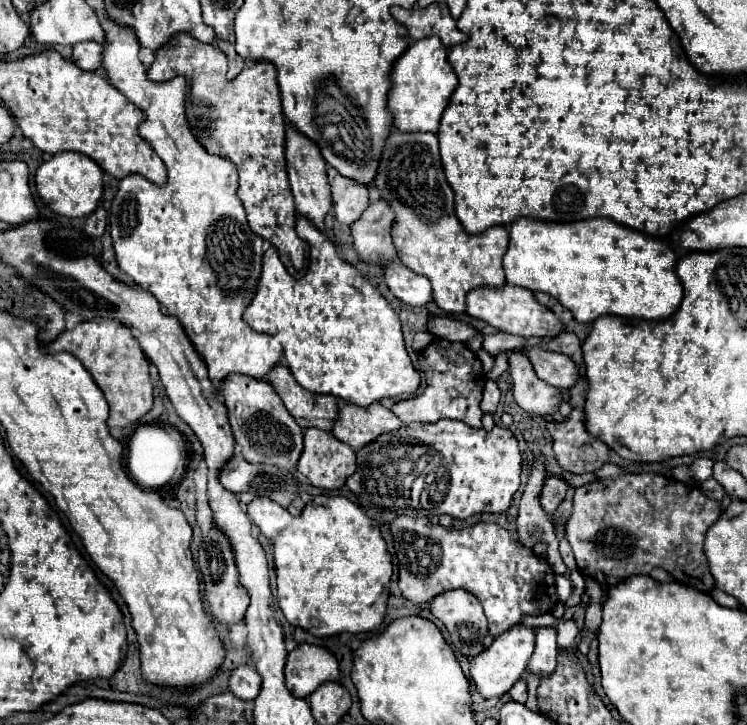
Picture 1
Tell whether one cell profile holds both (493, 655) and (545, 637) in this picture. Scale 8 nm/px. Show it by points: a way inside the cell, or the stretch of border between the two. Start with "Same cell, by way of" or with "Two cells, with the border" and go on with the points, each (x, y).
Two cells, with the border (526, 672), (528, 662), (532, 657), (533, 651), (535, 650), (535, 628)

